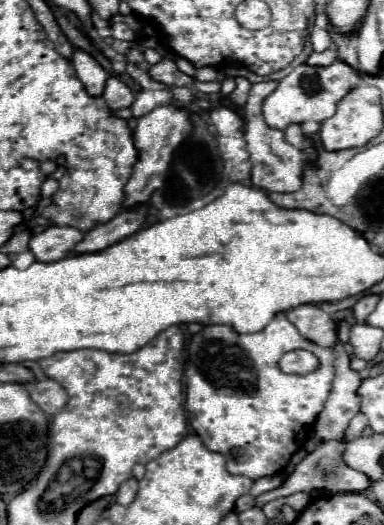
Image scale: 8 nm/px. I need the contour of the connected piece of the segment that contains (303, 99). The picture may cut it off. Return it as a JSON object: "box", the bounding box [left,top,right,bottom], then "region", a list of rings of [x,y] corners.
{"box":[263,60,361,130],"region":[[[337,60],[331,66],[309,66],[309,64],[301,64],[297,68],[293,68],[275,88],[273,94],[269,94],[263,102],[263,116],[265,122],[271,128],[279,128],[285,130],[289,124],[293,122],[307,122],[307,120],[315,120],[315,122],[323,122],[327,118],[331,118],[335,114],[335,106],[337,102],[361,80],[361,74]]]}

